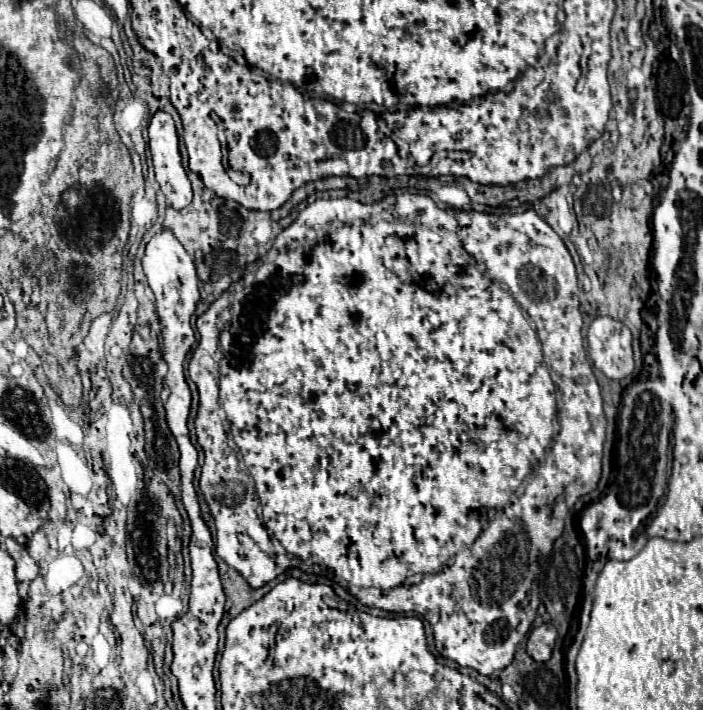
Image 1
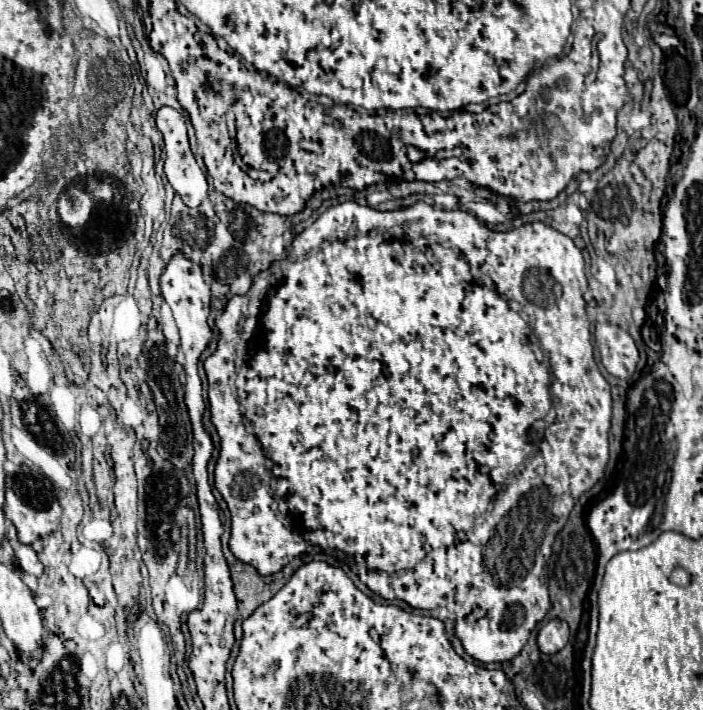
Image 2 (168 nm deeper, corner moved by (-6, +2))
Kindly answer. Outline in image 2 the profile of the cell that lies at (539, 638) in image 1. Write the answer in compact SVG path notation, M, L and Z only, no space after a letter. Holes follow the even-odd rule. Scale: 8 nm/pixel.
M549 620L541 630L539 630L539 636L537 636L537 644L539 644L539 650L543 654L555 654L559 652L569 640L569 626L567 622L563 620Z

